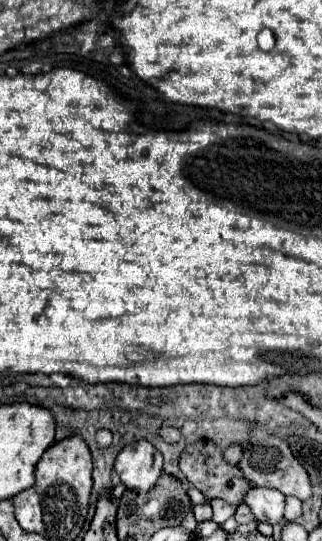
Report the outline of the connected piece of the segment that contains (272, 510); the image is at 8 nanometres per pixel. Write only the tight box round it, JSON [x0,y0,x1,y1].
[245,487,285,525]

